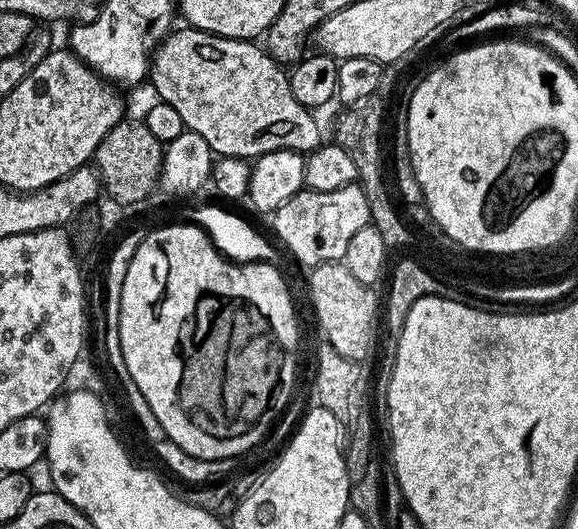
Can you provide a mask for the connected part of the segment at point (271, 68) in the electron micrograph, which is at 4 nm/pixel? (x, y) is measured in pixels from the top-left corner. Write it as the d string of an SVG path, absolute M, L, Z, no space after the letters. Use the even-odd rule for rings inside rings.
M189 26L180 28L171 31L154 49L148 80L158 91L157 99L180 114L185 131L200 134L218 156L257 158L272 150L309 154L319 147L320 137L311 109L293 97L287 69L265 47L257 48L259 45L252 40L233 40Z

